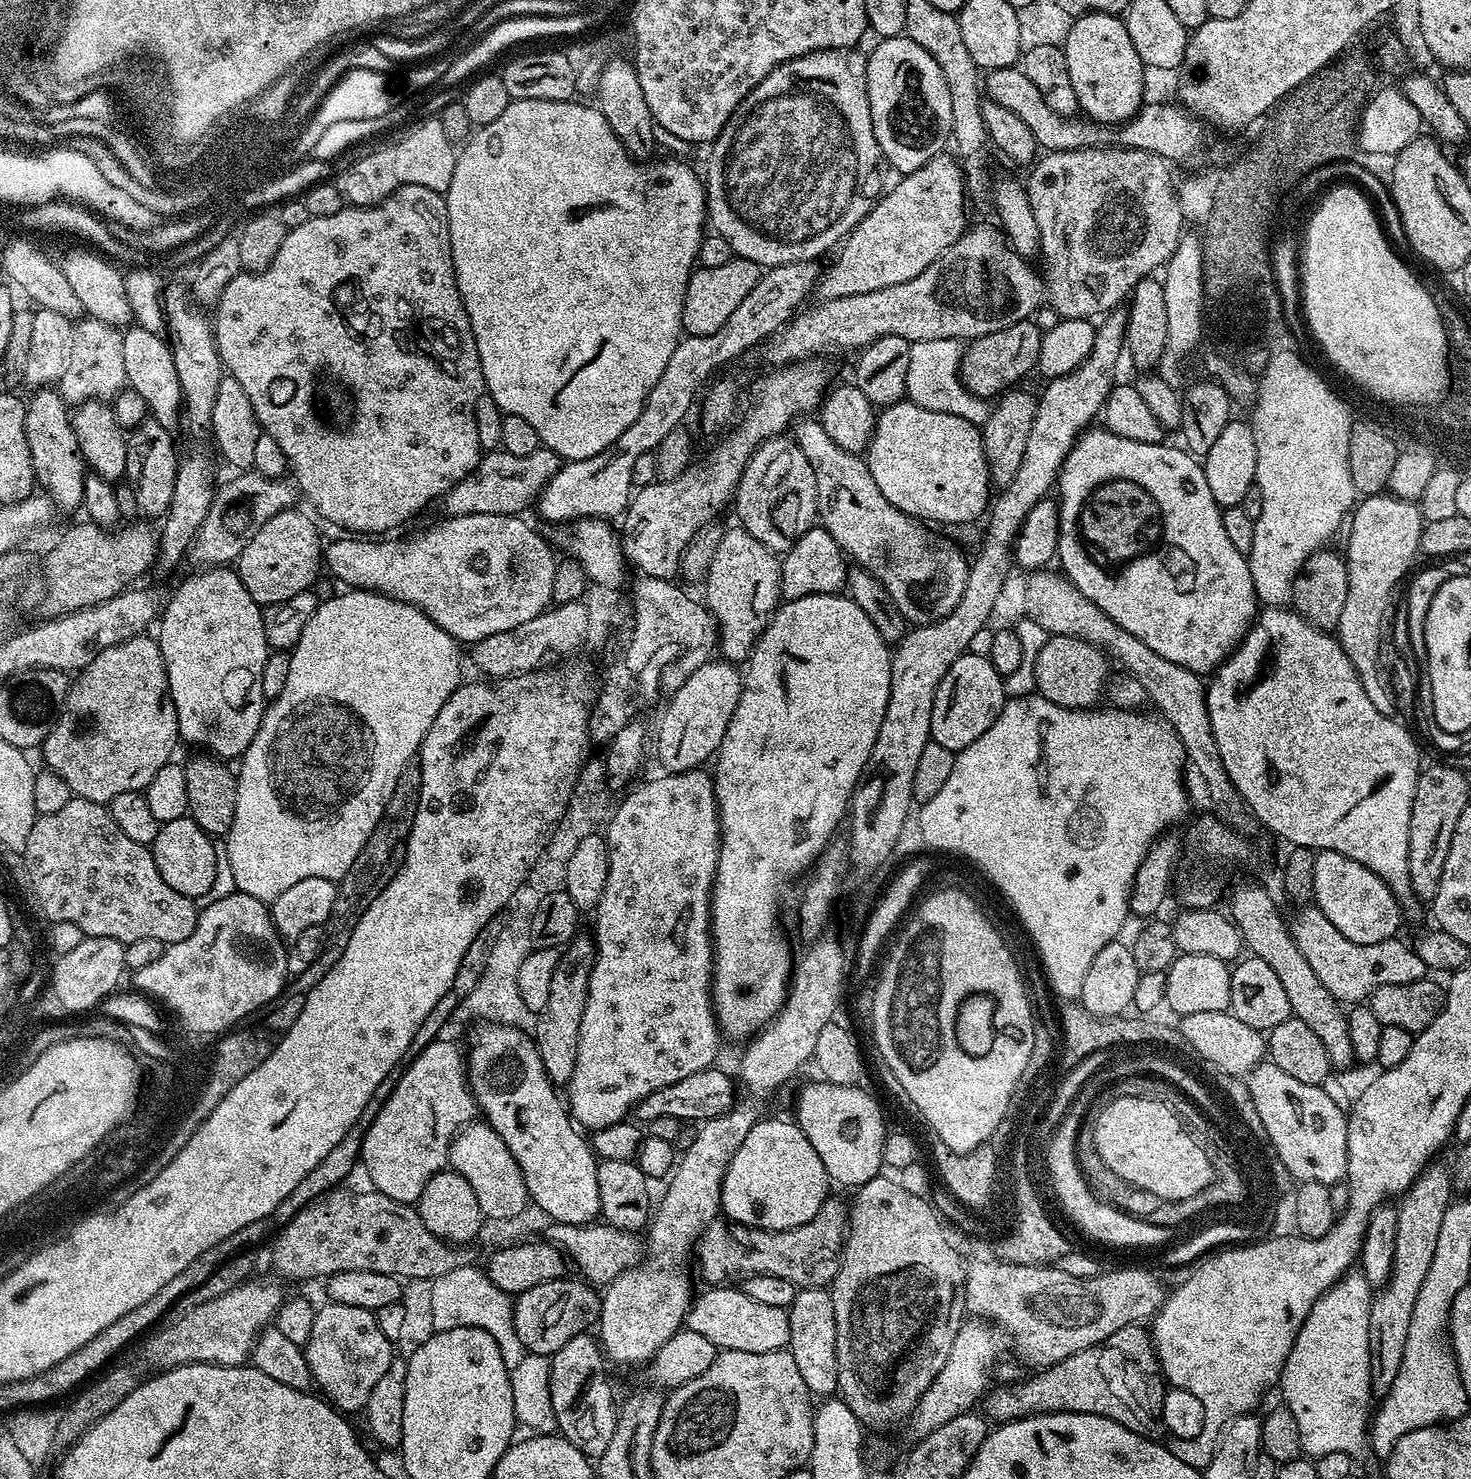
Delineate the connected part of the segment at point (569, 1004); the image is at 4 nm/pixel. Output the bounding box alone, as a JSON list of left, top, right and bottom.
[534,934,596,1086]

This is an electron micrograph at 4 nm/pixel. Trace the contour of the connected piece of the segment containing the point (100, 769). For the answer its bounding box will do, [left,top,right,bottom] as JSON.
[42,634,180,806]

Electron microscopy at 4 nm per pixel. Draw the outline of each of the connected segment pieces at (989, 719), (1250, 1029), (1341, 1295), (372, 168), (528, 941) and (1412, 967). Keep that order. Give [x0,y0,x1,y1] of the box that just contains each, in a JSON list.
[[930,652,1006,753],[1178,1010,1266,1077],[1278,1270,1374,1458],[334,118,457,208],[438,884,543,1041],[1290,906,1430,1006]]

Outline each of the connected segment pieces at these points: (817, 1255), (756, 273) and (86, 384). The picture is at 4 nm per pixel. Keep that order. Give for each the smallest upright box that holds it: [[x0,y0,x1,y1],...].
[[694,1198,849,1288],[681,255,762,336],[58,318,126,406]]

